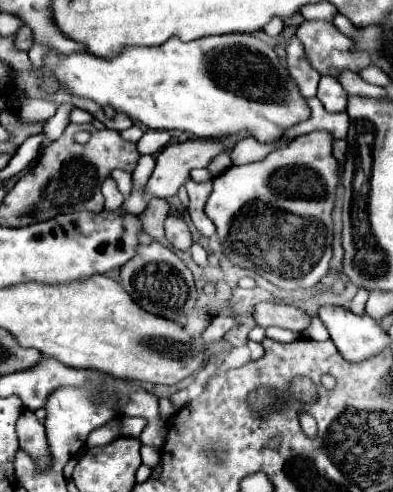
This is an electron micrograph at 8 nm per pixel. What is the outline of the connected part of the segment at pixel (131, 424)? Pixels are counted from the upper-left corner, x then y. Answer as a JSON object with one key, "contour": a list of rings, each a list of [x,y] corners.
{"contour":[[[123,417],[121,436],[138,438],[146,424],[142,417]]]}

